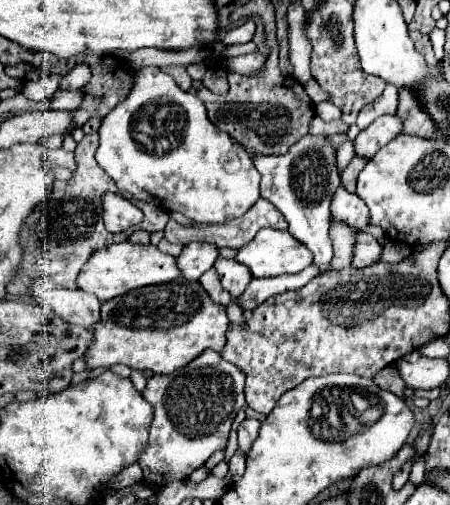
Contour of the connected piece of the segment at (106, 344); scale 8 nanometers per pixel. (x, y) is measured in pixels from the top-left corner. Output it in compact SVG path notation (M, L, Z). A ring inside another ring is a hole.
M176 279L162 285L134 289L124 295L118 295L118 299L110 299L108 303L102 303L102 319L92 329L94 341L86 351L86 357L88 357L86 367L96 369L96 367L112 367L116 363L124 363L136 371L150 369L154 373L172 373L184 367L186 363L194 361L206 349L214 349L220 353L222 347L226 345L228 327L230 327L230 321L226 315L226 307L220 303L214 303L198 281Z

